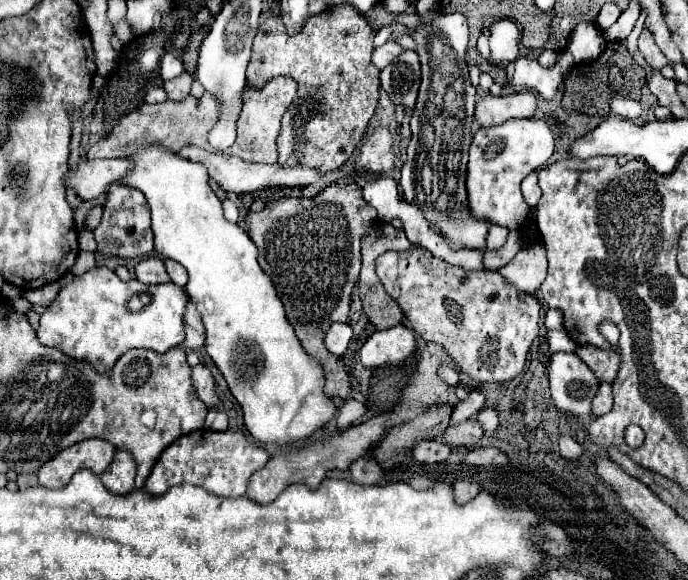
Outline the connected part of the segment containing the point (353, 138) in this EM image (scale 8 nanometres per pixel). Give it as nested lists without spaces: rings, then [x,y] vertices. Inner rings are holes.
[[[346,4],[312,16],[296,36],[286,36],[278,16],[260,24],[246,70],[248,82],[264,86],[264,80],[274,76],[290,76],[298,82],[298,94],[281,121],[280,165],[304,164],[324,172],[340,168],[352,156],[378,104],[380,70],[372,66],[374,36],[364,16]]]

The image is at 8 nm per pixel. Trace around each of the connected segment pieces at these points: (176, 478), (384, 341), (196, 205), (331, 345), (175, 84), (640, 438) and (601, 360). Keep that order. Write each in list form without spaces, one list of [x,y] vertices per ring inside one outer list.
[[[202,428],[186,436],[180,436],[162,452],[162,456],[156,460],[152,468],[152,474],[144,484],[144,490],[152,496],[160,496],[168,488],[188,480],[188,484],[202,486],[204,490],[216,496],[224,496],[224,498],[244,496],[248,478],[256,470],[260,470],[266,462],[268,462],[268,452],[248,442],[248,438],[242,432],[232,432],[232,430],[212,432],[208,428]]]
[[[398,324],[388,330],[376,330],[360,348],[360,360],[366,368],[380,368],[386,364],[402,364],[416,350],[414,334]]]
[[[150,146],[138,154],[128,156],[134,160],[134,170],[124,178],[124,186],[144,192],[152,210],[154,250],[180,262],[188,270],[186,292],[196,304],[206,328],[204,350],[214,360],[218,370],[228,382],[232,396],[242,406],[244,426],[254,440],[264,444],[286,446],[310,438],[318,428],[326,426],[336,414],[336,406],[324,394],[324,370],[316,358],[306,354],[286,320],[284,306],[276,294],[272,280],[262,272],[256,256],[258,250],[250,236],[238,226],[230,224],[222,214],[222,204],[208,184],[208,172],[202,164],[192,164],[160,146]]]
[[[332,324],[324,342],[326,342],[326,348],[332,354],[342,356],[348,350],[350,340],[352,340],[352,328],[350,328],[350,324]]]
[[[182,72],[180,76],[176,76],[176,78],[168,80],[168,82],[164,82],[164,90],[166,90],[168,98],[174,100],[174,102],[184,100],[184,98],[190,94],[192,80],[194,80],[194,78],[192,78],[188,72]]]
[[[628,426],[626,428],[626,444],[636,448],[636,446],[642,446],[642,442],[644,442],[644,434],[642,434],[640,426]]]
[[[578,346],[576,354],[592,368],[600,382],[614,382],[620,370],[620,354],[616,352],[616,348],[598,350],[596,346]]]

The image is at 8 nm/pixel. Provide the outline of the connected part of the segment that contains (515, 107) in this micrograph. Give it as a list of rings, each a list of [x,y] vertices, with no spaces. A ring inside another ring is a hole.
[[[520,90],[508,96],[486,96],[476,102],[476,120],[480,126],[498,126],[510,118],[530,118],[538,108],[534,92]]]

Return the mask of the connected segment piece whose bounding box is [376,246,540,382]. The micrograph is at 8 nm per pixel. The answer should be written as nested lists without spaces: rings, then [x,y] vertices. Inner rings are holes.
[[[414,246],[406,252],[384,252],[376,260],[376,274],[382,280],[388,296],[402,308],[410,326],[426,340],[440,344],[452,360],[478,382],[504,382],[512,380],[522,372],[526,364],[528,350],[538,334],[540,320],[540,302],[530,296],[514,290],[500,274],[496,272],[468,272],[456,266],[446,264],[432,256],[426,248]]]

